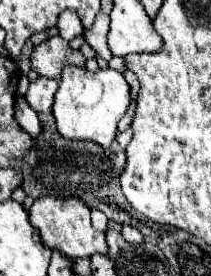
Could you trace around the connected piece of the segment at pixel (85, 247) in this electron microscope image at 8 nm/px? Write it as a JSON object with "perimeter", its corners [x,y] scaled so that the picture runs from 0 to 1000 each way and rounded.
{"perimeter":[[[194,710],[194,717],[175,717],[137,761],[137,797],[194,841],[213,891],[232,891],[242,906],[270,899],[327,935],[431,935],[441,920],[507,920],[498,848],[441,826],[422,746],[355,710],[327,710],[327,717]]]}

